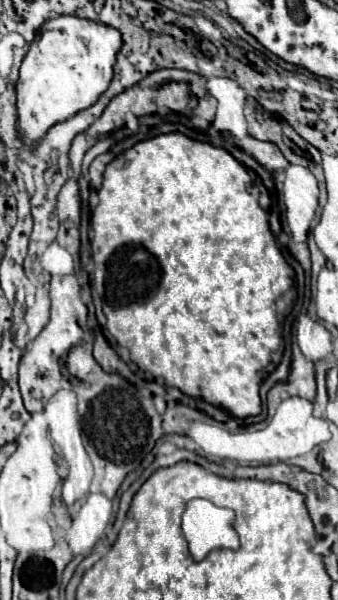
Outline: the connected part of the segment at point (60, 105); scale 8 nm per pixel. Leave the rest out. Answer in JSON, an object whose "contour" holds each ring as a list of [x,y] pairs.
{"contour":[[[57,16],[47,20],[31,42],[19,70],[19,134],[25,140],[37,144],[37,140],[41,140],[51,126],[95,104],[113,78],[113,64],[121,46],[121,34],[115,28],[75,16]]]}

